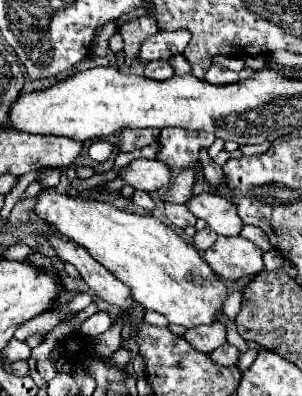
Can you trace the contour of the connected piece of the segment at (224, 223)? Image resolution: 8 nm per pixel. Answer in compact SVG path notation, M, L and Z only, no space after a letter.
M192 194L184 204L196 218L204 218L208 226L220 236L238 236L242 230L242 220L236 206L214 194Z

